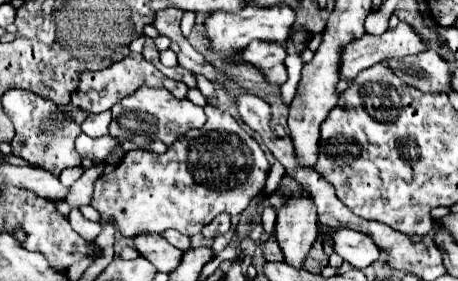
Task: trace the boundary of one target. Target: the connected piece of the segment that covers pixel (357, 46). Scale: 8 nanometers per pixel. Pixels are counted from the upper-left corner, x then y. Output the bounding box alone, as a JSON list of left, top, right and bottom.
[340,23,428,79]

